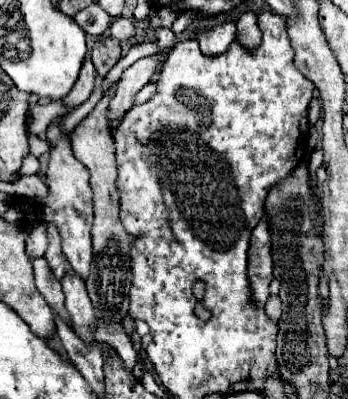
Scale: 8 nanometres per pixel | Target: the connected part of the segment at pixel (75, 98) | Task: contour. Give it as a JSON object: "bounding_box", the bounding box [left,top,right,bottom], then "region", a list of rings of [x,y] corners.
{"bounding_box":[63,58,95,108],"region":[[[85,58],[83,66],[81,66],[81,74],[79,74],[75,86],[71,88],[71,92],[63,98],[63,104],[67,104],[69,108],[81,106],[91,96],[93,86],[95,86],[95,66],[89,58]]]}

